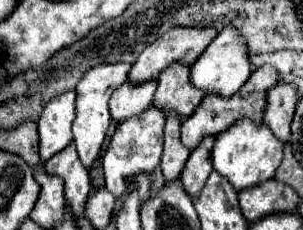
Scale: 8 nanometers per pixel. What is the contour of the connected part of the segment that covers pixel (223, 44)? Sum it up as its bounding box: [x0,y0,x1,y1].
[190,29,252,99]

